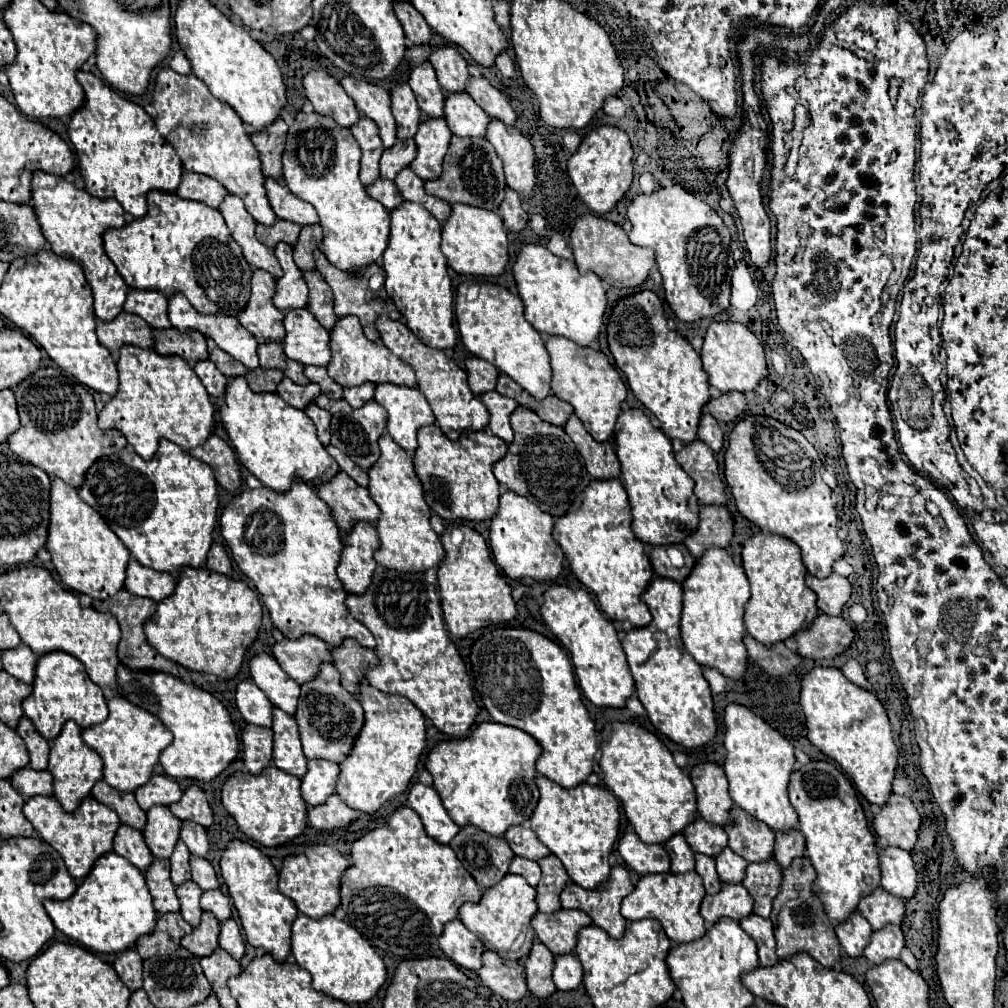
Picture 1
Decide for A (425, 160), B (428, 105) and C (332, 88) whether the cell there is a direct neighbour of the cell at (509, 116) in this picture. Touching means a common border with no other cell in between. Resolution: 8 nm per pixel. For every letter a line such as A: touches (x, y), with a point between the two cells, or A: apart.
A: apart
B: apart
C: apart

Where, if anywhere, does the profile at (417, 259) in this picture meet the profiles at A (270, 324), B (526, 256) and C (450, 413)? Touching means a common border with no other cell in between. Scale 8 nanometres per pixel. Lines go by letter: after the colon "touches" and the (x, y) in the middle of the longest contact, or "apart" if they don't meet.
A: apart
B: apart
C: touches (420, 339)

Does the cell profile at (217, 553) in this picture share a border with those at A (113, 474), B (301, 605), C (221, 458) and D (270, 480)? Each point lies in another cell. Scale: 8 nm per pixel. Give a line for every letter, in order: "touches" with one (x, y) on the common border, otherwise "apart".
A: touches (207, 553)
B: touches (229, 553)
C: apart
D: apart

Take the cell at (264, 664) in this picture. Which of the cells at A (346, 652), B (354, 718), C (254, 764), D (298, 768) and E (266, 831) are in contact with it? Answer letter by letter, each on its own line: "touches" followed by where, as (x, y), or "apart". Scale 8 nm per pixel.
A: apart
B: touches (297, 700)
C: apart
D: touches (282, 709)
E: apart

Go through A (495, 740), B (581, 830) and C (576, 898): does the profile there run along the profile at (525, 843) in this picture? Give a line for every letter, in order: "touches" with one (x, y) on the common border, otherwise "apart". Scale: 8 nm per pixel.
A: touches (512, 826)
B: touches (538, 838)
C: apart

